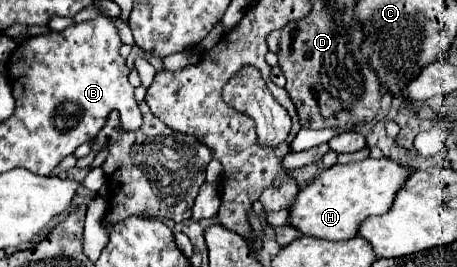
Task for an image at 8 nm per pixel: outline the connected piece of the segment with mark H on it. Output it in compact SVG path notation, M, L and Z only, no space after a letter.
M366 158L362 162L336 164L322 170L318 178L308 182L296 194L290 206L288 224L300 230L304 236L322 240L350 240L358 234L358 226L364 218L390 210L396 192L402 188L408 176L408 168L390 158Z

